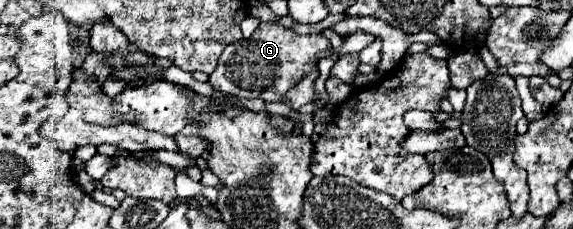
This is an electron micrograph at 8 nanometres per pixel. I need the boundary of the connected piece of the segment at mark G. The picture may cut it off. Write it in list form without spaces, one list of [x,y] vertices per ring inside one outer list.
[[[260,23],[248,41],[242,39],[226,45],[218,67],[210,75],[210,85],[224,93],[232,93],[232,85],[238,85],[240,89],[252,91],[252,95],[260,97],[262,101],[284,103],[286,93],[314,69],[316,57],[326,49],[330,49],[330,41],[322,33],[298,35],[282,25]]]

